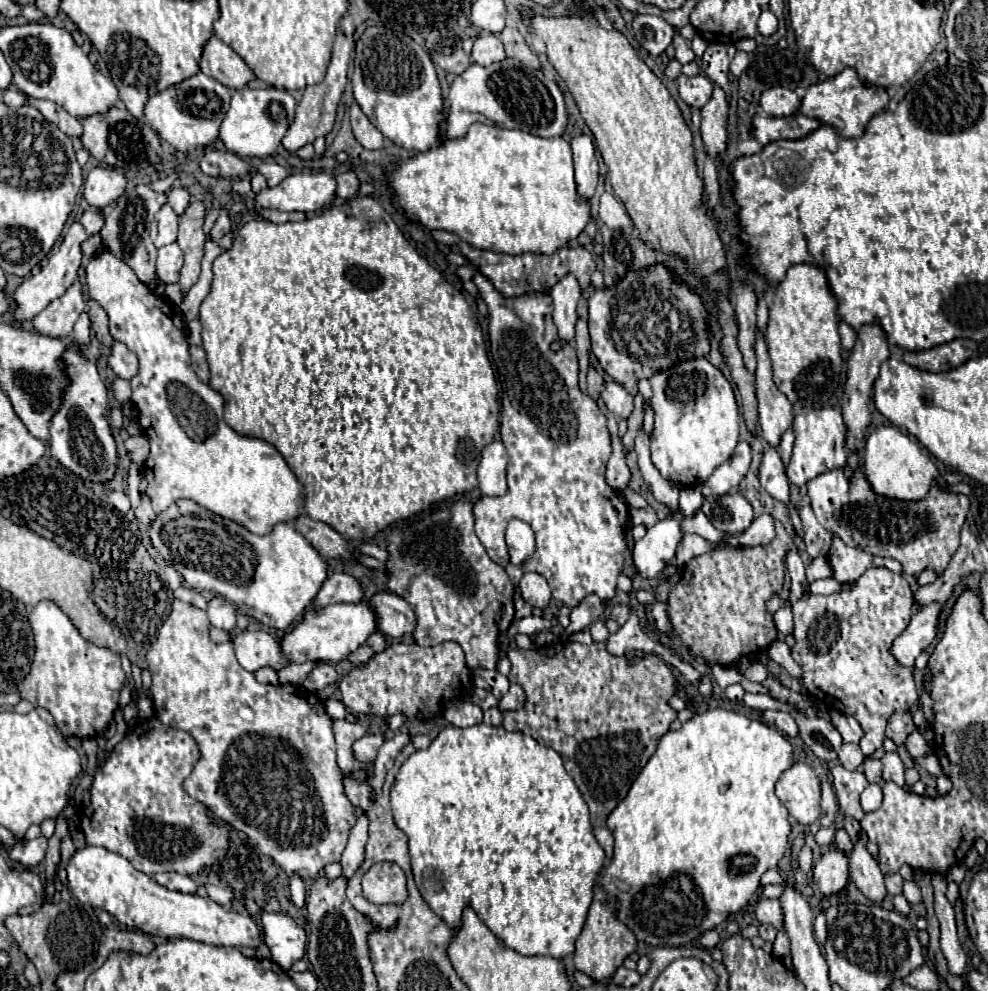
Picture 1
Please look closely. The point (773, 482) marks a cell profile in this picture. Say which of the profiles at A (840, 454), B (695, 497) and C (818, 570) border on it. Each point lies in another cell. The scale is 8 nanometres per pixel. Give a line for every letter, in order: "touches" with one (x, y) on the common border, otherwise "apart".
A: touches (787, 476)
B: apart
C: apart

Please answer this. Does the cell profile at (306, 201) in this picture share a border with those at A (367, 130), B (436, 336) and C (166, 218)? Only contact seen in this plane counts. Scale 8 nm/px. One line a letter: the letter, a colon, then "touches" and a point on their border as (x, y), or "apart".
A: apart
B: touches (322, 210)
C: apart

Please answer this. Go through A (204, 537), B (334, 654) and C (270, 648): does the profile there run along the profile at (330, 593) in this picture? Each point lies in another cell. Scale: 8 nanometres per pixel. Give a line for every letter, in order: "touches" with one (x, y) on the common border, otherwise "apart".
A: touches (319, 589)
B: touches (337, 602)
C: apart

